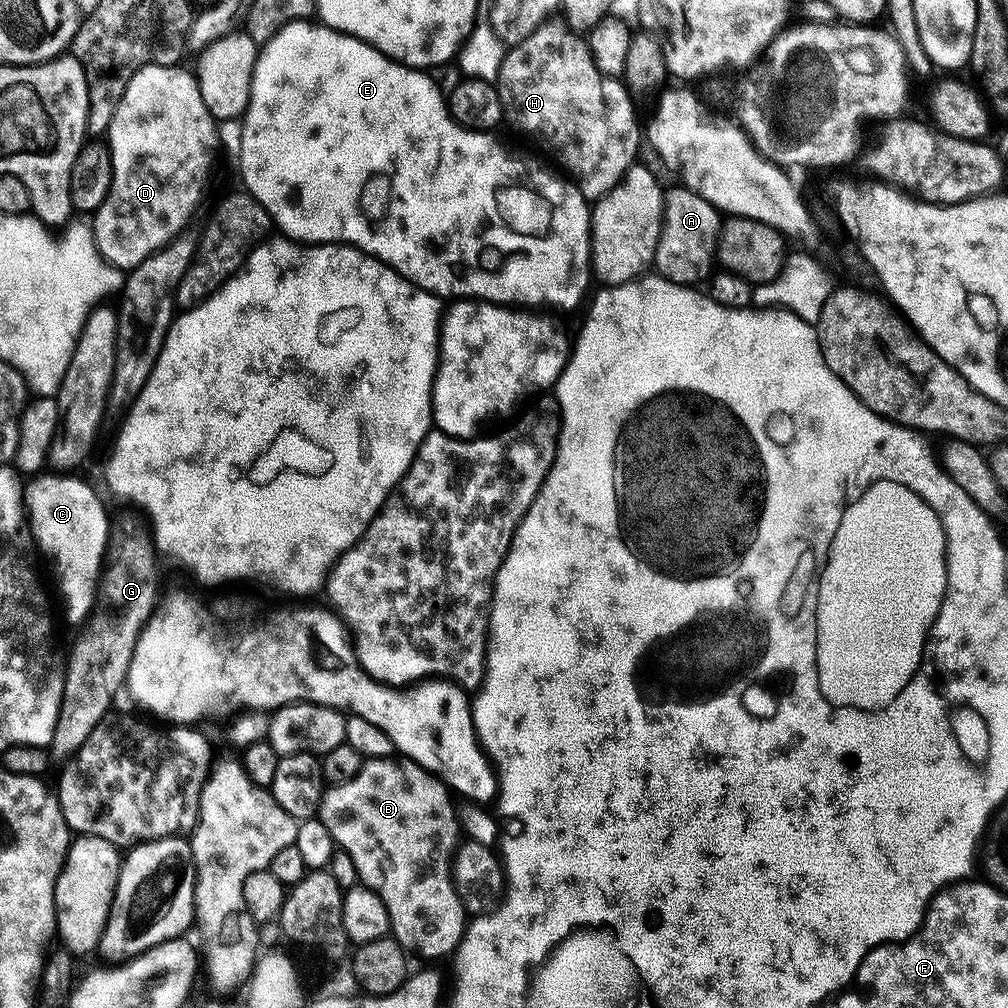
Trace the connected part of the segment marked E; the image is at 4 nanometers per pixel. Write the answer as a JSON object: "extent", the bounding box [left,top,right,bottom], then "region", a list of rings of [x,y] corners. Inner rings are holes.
{"extent":[240,19,592,308],"region":[[[311,19],[291,20],[286,26],[278,30],[259,49],[254,74],[252,75],[252,89],[248,99],[248,108],[242,117],[244,125],[240,128],[240,176],[244,179],[242,184],[243,191],[253,196],[263,208],[270,214],[273,225],[277,229],[281,228],[283,235],[289,240],[294,240],[302,244],[348,244],[352,248],[360,248],[366,254],[378,258],[383,264],[388,264],[399,274],[404,276],[412,284],[416,284],[422,290],[433,292],[435,296],[441,298],[475,298],[477,300],[489,300],[492,304],[503,304],[505,306],[540,306],[536,304],[557,304],[560,308],[572,308],[584,296],[584,291],[588,288],[588,276],[590,280],[590,265],[592,263],[592,213],[589,201],[585,200],[579,187],[567,179],[559,180],[552,172],[547,172],[540,164],[531,164],[528,160],[519,160],[516,156],[511,156],[498,141],[495,135],[487,132],[476,132],[472,128],[464,128],[461,124],[448,113],[445,93],[440,93],[440,88],[431,80],[427,71],[419,68],[408,68],[405,64],[399,64],[397,60],[392,60],[389,56],[384,56],[374,46],[362,42],[353,36],[347,36],[345,32],[335,32],[333,28],[328,28],[322,22],[311,24]]]}

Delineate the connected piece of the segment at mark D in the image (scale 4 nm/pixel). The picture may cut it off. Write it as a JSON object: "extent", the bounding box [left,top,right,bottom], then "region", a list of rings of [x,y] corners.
{"extent":[90,64,220,270],"region":[[[147,64],[133,74],[106,133],[112,155],[110,190],[90,220],[92,237],[108,263],[121,270],[131,270],[183,233],[180,231],[187,226],[204,196],[216,160],[216,147],[220,144],[216,128],[217,121],[206,110],[196,77],[189,69],[187,72],[184,66]]]}

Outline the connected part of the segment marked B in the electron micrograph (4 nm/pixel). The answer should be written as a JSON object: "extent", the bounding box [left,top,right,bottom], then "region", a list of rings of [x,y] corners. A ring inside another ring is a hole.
{"extent":[318,758,466,956],"region":[[[385,758],[382,760],[365,759],[362,770],[358,770],[358,774],[354,778],[350,778],[350,782],[331,785],[325,791],[320,803],[318,818],[324,823],[326,830],[330,830],[337,849],[347,852],[350,854],[350,858],[354,860],[359,883],[363,887],[374,890],[378,894],[378,898],[382,898],[382,902],[386,902],[386,914],[390,918],[391,935],[409,953],[417,952],[420,956],[444,956],[447,952],[448,955],[455,953],[456,945],[460,943],[464,936],[466,927],[466,905],[461,900],[460,893],[456,891],[456,885],[452,882],[452,858],[462,836],[458,808],[455,803],[452,805],[452,799],[454,799],[454,796],[448,785],[433,772],[427,772],[421,764],[416,764],[407,758]]]}

